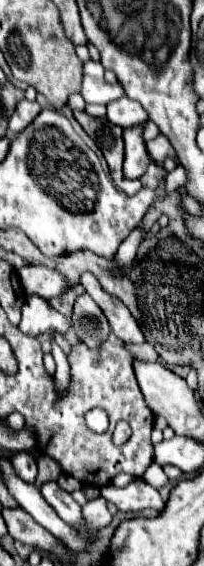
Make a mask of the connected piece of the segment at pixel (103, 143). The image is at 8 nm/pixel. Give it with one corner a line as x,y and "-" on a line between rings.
75,111
75,119
81,123
85,133
93,137
97,147
103,151
103,157
109,165
113,183
127,195
135,195
135,181
123,179
121,165
123,165
123,139
121,139
121,127
109,123
107,119
97,119
87,115
85,111

